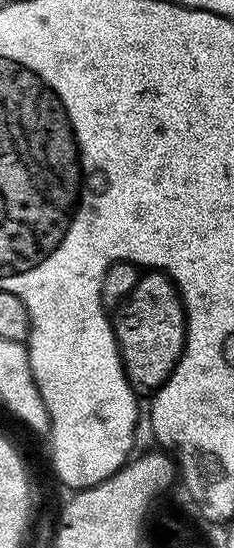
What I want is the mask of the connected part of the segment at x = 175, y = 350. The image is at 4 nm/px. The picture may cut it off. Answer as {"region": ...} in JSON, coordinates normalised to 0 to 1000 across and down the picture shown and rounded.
{"region":[[[628,493],[594,500],[564,535],[521,551],[517,560],[500,562],[491,575],[504,577],[483,577],[479,582],[487,619],[504,624],[504,650],[521,653],[521,672],[543,695],[577,715],[671,717],[692,704],[731,697],[752,666],[795,637],[795,558],[778,555],[761,522],[709,504],[709,496]]]}

